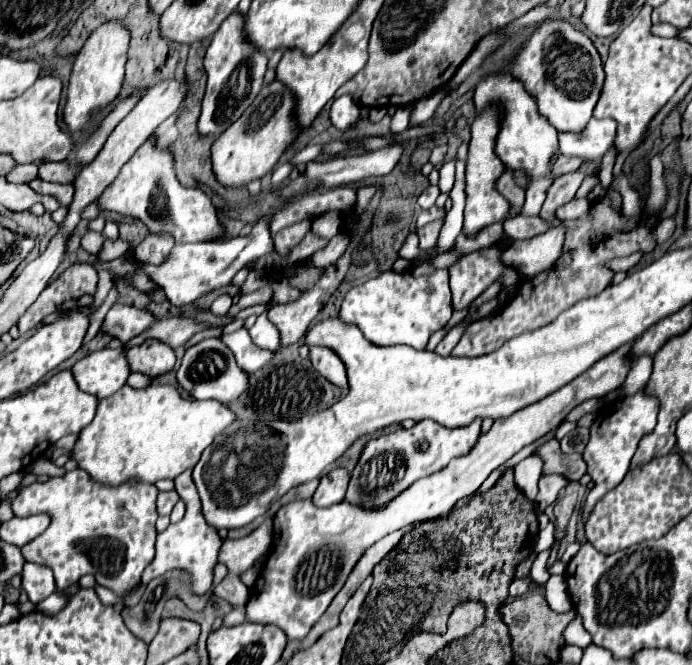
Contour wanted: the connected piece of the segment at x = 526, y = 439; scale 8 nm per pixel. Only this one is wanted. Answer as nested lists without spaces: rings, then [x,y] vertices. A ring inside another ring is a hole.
[[[631,344],[601,358],[587,372],[553,392],[549,398],[535,402],[505,420],[495,420],[491,430],[481,436],[473,452],[453,460],[441,472],[427,476],[425,480],[417,480],[411,488],[397,496],[393,504],[385,504],[385,508],[369,512],[365,508],[353,508],[345,502],[333,504],[329,508],[317,508],[311,500],[295,500],[283,506],[275,514],[273,550],[245,606],[247,622],[275,624],[287,634],[289,640],[303,640],[313,624],[329,608],[335,594],[343,588],[353,564],[357,564],[365,548],[407,524],[445,516],[457,500],[473,494],[497,466],[507,462],[521,448],[553,432],[577,404],[589,398],[607,396],[611,390],[617,390],[625,382],[631,366],[625,364],[625,352],[629,352],[629,348]]]

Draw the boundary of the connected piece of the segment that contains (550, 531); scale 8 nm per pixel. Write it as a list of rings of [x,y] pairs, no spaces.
[[[550,522],[546,528],[538,531],[537,540],[535,540],[534,548],[536,554],[553,546],[555,542],[554,529],[554,523]]]

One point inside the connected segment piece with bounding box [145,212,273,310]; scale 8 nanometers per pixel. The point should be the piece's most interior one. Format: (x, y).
(193, 270)

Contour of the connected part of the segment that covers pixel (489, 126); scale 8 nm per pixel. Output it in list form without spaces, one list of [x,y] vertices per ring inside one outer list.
[[[487,108],[485,112],[477,112],[475,122],[471,124],[471,142],[469,142],[469,158],[467,158],[467,170],[465,170],[465,180],[467,180],[467,206],[465,206],[465,222],[463,230],[467,234],[475,234],[483,226],[489,226],[493,222],[503,222],[509,218],[511,204],[505,196],[501,196],[495,190],[495,180],[505,172],[501,160],[495,156],[493,146],[495,146],[495,136],[499,132],[499,110],[497,108]]]

